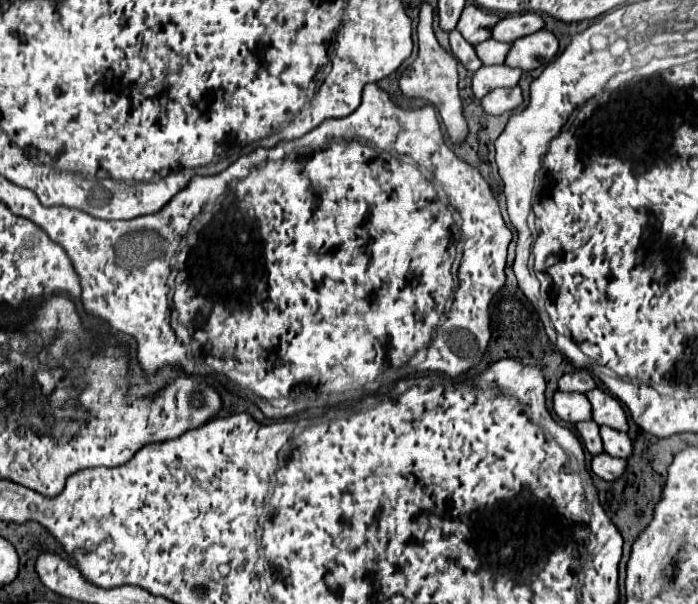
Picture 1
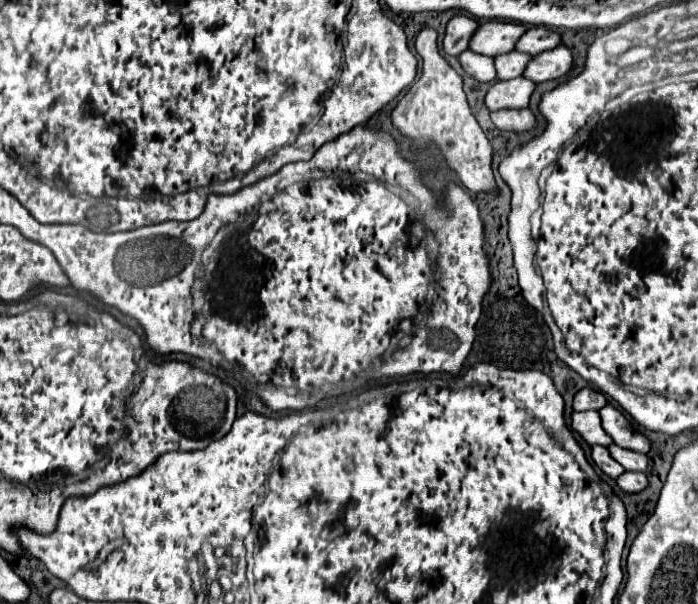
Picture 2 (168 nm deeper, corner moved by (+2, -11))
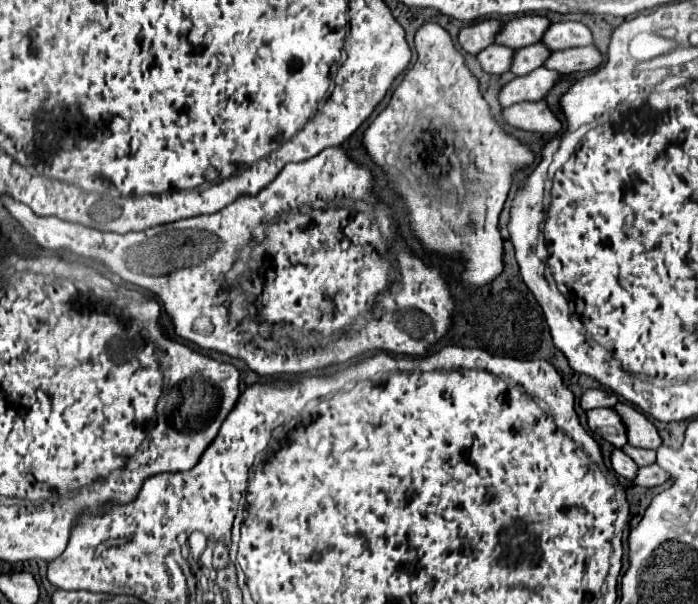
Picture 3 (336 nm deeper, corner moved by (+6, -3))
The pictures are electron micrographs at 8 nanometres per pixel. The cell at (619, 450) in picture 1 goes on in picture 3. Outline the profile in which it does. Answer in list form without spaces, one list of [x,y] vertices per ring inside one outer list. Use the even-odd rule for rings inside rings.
[[[631,444],[623,446],[623,452],[635,460],[637,466],[649,466],[655,462],[655,450],[645,450],[645,448],[635,448]]]

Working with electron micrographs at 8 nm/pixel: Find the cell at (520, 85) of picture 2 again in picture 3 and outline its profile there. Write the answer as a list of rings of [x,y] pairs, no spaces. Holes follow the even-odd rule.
[[[537,68],[525,76],[513,78],[511,82],[507,82],[501,90],[499,90],[499,102],[501,106],[511,106],[511,104],[519,104],[519,102],[535,102],[541,100],[551,86],[559,80],[559,74],[547,68]]]

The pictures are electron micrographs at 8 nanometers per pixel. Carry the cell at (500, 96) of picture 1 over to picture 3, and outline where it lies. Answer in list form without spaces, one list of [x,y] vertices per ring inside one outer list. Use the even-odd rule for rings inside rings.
[[[543,100],[539,102],[521,102],[503,110],[503,118],[509,126],[539,132],[539,134],[557,134],[561,130],[561,122],[547,108]]]

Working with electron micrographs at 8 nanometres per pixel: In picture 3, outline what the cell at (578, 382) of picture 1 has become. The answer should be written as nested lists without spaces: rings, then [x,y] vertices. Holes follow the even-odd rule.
[[[589,388],[583,392],[581,396],[581,408],[583,410],[591,410],[591,408],[611,408],[617,404],[617,396],[607,392],[607,390],[601,390],[601,388]]]

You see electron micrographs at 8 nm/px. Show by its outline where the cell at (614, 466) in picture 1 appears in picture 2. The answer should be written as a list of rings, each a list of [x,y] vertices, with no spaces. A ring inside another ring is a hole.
[[[625,472],[615,482],[625,492],[641,492],[641,490],[645,490],[649,486],[649,480],[647,480],[647,476],[643,472]]]

